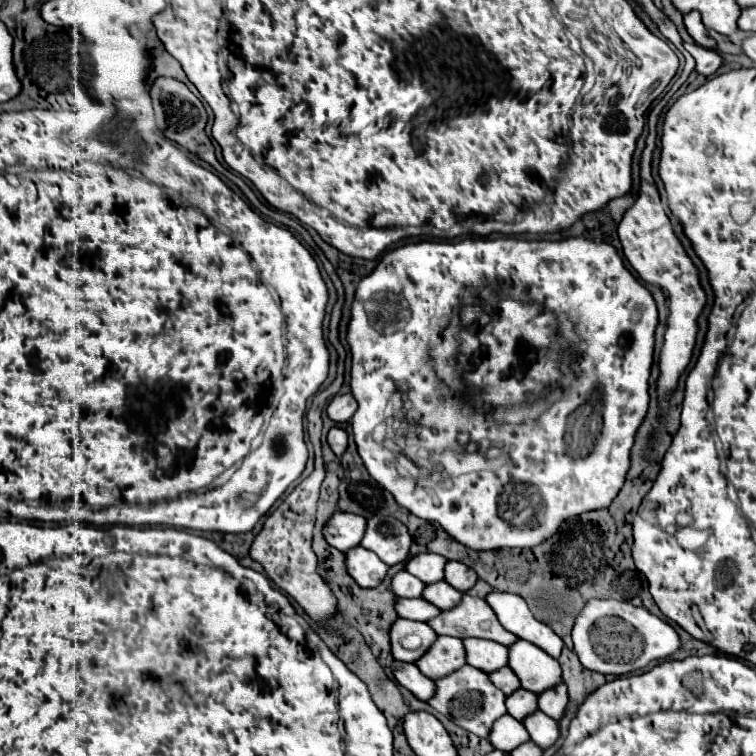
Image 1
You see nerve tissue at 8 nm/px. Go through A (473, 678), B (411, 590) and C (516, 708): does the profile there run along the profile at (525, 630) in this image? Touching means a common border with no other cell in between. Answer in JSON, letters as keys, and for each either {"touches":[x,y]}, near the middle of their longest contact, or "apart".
{"A":"apart","B":"apart","C":"apart"}

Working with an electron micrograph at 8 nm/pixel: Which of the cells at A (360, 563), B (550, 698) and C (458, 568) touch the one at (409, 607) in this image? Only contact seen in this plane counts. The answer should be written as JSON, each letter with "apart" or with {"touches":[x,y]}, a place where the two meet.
{"A":"apart","B":"apart","C":"apart"}

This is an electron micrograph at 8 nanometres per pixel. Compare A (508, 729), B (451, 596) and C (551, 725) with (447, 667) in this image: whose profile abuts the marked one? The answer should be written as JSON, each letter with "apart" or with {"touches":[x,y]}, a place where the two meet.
{"A":"apart","B":"apart","C":"apart"}

